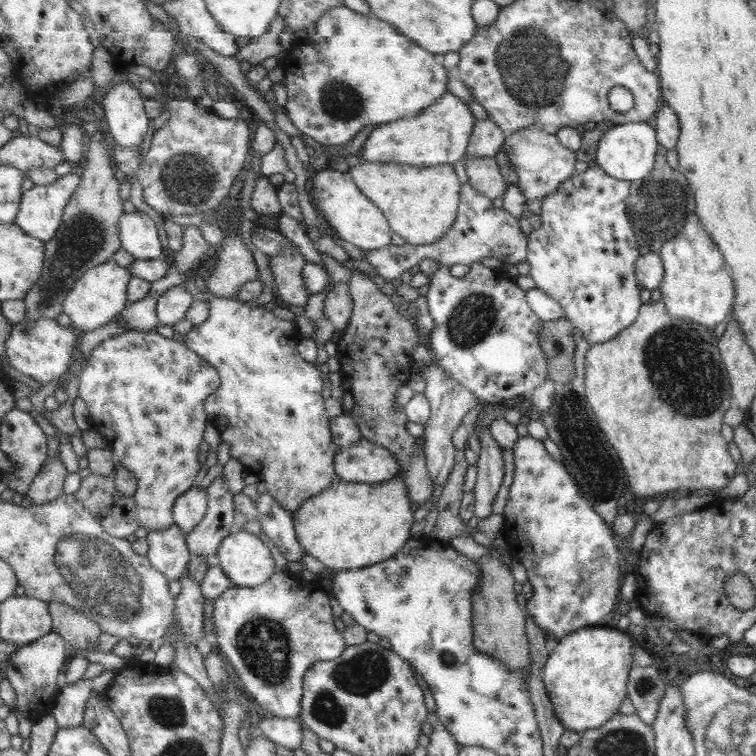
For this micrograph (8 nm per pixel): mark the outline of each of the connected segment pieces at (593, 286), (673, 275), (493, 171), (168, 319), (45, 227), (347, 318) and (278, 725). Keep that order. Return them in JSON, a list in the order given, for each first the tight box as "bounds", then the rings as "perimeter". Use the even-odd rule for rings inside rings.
[{"bounds":[525,166,642,343],"perimeter":[[[598,166],[588,167],[545,196],[538,212],[542,224],[530,232],[529,259],[525,260],[530,265],[529,275],[540,291],[559,303],[565,318],[572,321],[590,343],[606,342],[622,333],[638,318],[642,307],[641,287],[635,277],[640,242],[627,214],[630,185],[631,181],[608,176]]]},{"bounds":[658,214,736,328],"perimeter":[[[695,214],[687,216],[682,230],[663,243],[658,255],[664,267],[661,302],[672,319],[690,318],[701,327],[714,328],[733,311],[736,289],[729,266]]]},{"bounds":[465,157,509,199],"perimeter":[[[497,157],[470,159],[465,162],[470,183],[491,199],[502,198],[508,192],[509,180],[502,172]]]},{"bounds":[159,287,195,329],"perimeter":[[[184,287],[172,288],[160,298],[159,318],[161,323],[174,329],[176,324],[187,319],[189,311],[195,303],[192,292]]]},{"bounds":[17,174,82,242],"perimeter":[[[67,174],[50,185],[35,185],[25,192],[17,223],[27,233],[46,242],[61,231],[65,210],[82,184],[81,174]]]},{"bounds":[325,282,355,330],"perimeter":[[[350,282],[336,285],[325,302],[325,314],[328,315],[336,330],[347,330],[352,321],[355,301],[352,297]]]},{"bounds":[258,716,304,751],"perimeter":[[[273,716],[262,719],[258,726],[263,731],[263,734],[278,745],[282,745],[292,751],[296,748],[302,748],[304,744],[304,729],[303,720],[300,717],[284,718]]]}]

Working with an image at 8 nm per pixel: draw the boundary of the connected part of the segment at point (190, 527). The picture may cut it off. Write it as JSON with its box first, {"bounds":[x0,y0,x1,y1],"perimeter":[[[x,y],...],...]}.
{"bounds":[175,486,208,535],"perimeter":[[[195,486],[177,500],[175,508],[177,526],[183,528],[186,535],[190,534],[208,514],[208,488],[203,489],[200,486]]]}

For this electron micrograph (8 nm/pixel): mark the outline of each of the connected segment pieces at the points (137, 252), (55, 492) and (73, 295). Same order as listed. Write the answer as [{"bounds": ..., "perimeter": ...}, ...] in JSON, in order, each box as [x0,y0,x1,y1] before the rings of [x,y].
[{"bounds":[121,212,165,260],"perimeter":[[[125,212],[121,220],[121,235],[123,247],[136,259],[154,260],[165,256],[160,226],[146,212]]]},{"bounds":[28,457,69,505],"perimeter":[[[50,457],[33,482],[33,487],[28,494],[33,504],[45,505],[64,495],[68,472],[69,468],[63,459]]]},{"bounds":[65,260,134,331],"perimeter":[[[112,260],[92,268],[77,282],[65,303],[65,315],[69,316],[72,325],[82,331],[94,331],[113,324],[130,304],[129,287],[134,278],[131,269],[120,266]]]}]

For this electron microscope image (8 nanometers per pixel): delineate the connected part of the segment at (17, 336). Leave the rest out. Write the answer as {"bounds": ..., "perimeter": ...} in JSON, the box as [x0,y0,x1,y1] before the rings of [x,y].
{"bounds":[6,319,79,384],"perimeter":[[[26,319],[15,324],[13,336],[8,340],[6,348],[10,365],[25,375],[32,376],[42,384],[60,380],[72,366],[74,350],[79,346],[78,336],[74,334],[72,326],[64,328],[59,320]]]}

